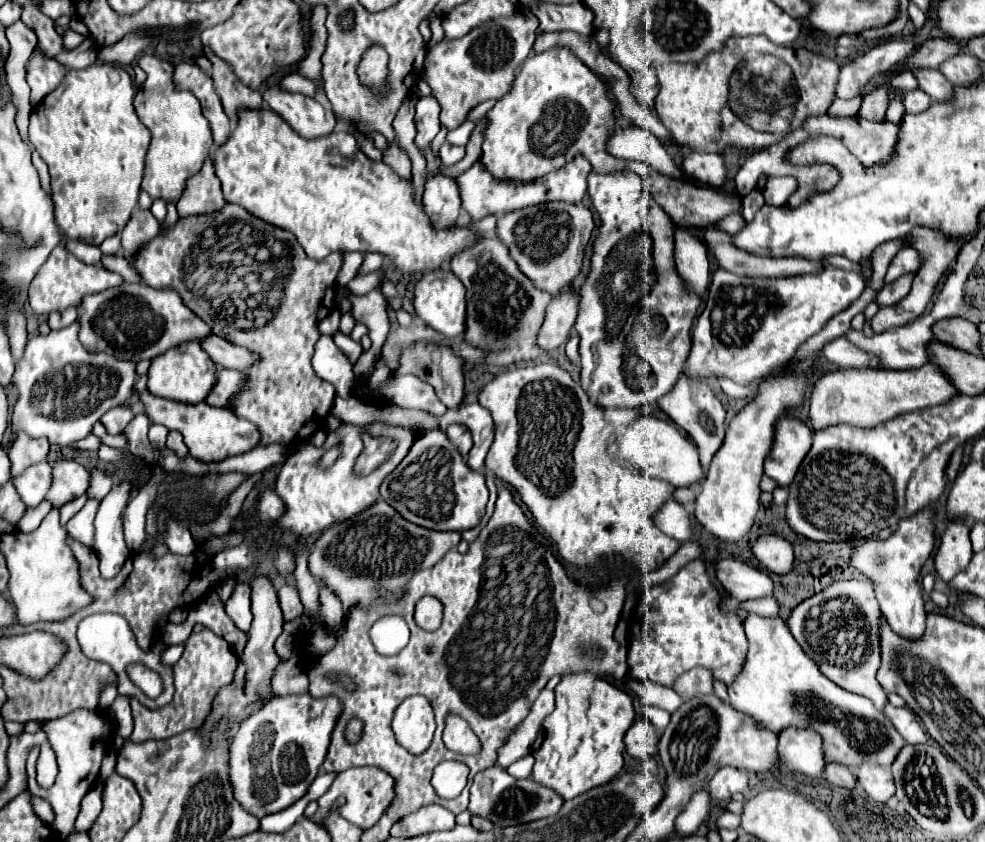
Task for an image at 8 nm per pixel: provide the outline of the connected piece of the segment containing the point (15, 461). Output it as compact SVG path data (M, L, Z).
M19 433L11 451L9 451L9 461L11 461L11 479L21 475L29 465L43 461L49 453L49 441L47 439L35 439L29 437L27 433Z

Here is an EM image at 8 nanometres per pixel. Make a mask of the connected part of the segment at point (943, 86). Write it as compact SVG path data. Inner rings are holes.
M921 69L921 71L913 71L919 79L919 87L937 103L947 103L953 99L953 83L949 83L945 79L945 75L937 69Z

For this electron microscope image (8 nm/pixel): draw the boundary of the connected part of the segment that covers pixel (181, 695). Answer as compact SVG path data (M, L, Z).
M203 629L201 633L193 633L185 641L185 651L181 659L173 665L175 671L173 703L159 709L147 709L137 699L131 699L131 709L135 719L135 729L131 733L131 739L133 741L169 739L187 729L199 729L211 711L211 701L217 695L217 687L223 687L225 683L233 681L233 671L237 669L237 663L239 663L237 655L233 655L225 639L213 635L213 631L209 629Z

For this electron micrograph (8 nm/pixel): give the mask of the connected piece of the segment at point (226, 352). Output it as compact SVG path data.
M211 335L209 339L203 339L201 347L205 347L205 351L209 351L209 355L213 355L213 359L217 359L217 365L221 365L225 369L247 371L259 361L257 353L253 353L245 347L233 345L233 343L225 341L217 335Z

